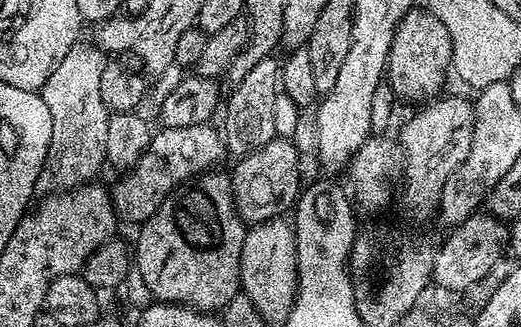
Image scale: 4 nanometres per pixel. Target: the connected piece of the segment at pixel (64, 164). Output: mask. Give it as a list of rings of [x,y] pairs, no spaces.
[[[80,40],[67,52],[67,57],[59,62],[59,66],[49,78],[44,86],[39,90],[41,97],[47,105],[47,110],[51,113],[51,145],[47,150],[47,158],[40,170],[37,179],[37,189],[40,193],[50,194],[74,189],[95,178],[99,168],[106,163],[105,154],[107,146],[107,122],[110,111],[103,102],[100,91],[100,77],[103,69],[107,65],[106,53],[102,52],[94,43],[87,43],[87,40]]]

